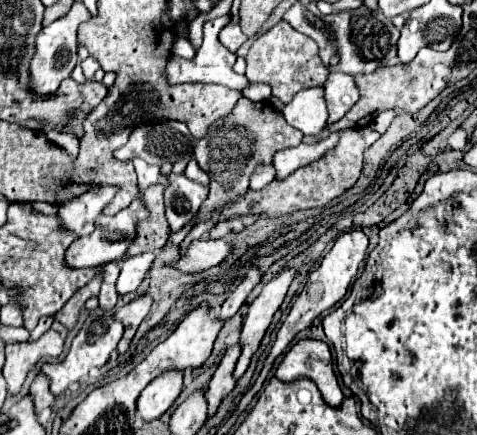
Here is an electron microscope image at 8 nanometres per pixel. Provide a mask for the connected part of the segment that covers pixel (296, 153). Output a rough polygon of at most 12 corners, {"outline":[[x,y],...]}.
{"outline":[[338,132],[318,144],[300,144],[272,162],[276,178],[322,158],[338,142]]}

